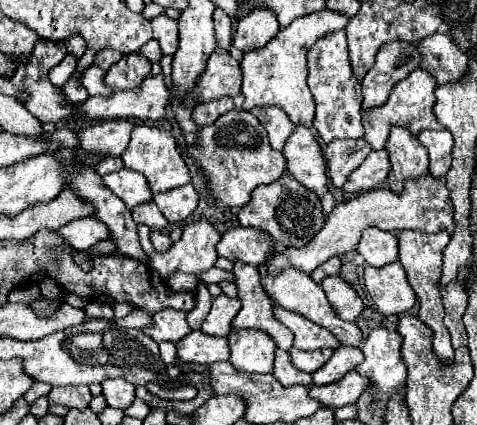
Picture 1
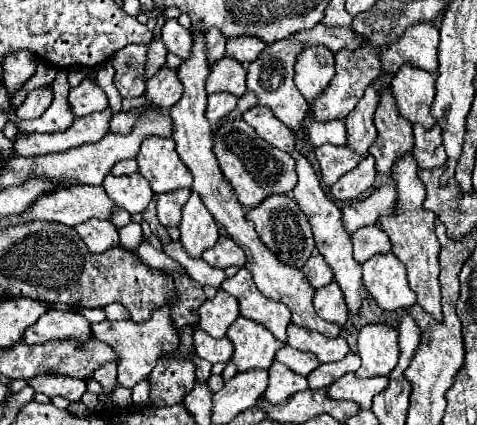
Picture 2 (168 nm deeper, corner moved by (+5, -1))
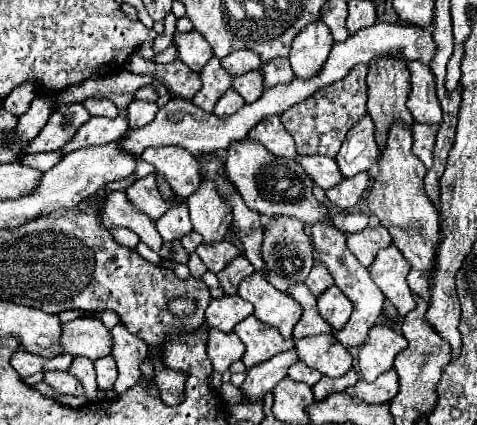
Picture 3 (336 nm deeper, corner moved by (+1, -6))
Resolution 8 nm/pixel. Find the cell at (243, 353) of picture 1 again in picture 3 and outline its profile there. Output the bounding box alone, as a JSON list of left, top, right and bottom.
[233,316,293,368]

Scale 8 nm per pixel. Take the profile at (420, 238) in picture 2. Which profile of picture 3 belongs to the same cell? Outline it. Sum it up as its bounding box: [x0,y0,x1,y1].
[367,120,439,300]

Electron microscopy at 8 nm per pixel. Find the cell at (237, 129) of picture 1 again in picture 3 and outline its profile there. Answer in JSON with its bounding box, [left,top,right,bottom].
[225,138,369,234]

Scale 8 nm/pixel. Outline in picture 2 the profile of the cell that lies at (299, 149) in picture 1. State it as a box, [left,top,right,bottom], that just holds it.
[293,153,361,313]

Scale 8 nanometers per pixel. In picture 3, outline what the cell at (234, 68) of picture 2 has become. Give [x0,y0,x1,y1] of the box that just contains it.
[233,70,265,102]

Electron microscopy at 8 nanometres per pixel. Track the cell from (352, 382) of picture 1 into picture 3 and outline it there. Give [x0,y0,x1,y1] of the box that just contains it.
[345,368,399,404]

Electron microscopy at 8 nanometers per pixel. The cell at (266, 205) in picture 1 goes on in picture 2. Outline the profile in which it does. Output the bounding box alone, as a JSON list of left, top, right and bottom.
[245,195,315,269]

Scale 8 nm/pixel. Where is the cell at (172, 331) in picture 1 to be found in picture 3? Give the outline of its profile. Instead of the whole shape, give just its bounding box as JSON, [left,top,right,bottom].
[113,324,147,394]

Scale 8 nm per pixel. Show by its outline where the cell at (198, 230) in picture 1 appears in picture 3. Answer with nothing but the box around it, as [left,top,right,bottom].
[187,178,233,242]

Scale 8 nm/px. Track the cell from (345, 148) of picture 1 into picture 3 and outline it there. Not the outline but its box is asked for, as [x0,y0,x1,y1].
[299,156,343,190]

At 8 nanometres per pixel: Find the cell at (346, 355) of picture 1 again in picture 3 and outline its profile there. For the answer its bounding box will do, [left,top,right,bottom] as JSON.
[313,370,359,400]

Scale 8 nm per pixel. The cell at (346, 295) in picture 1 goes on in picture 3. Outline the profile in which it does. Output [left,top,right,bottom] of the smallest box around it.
[317,286,353,330]

